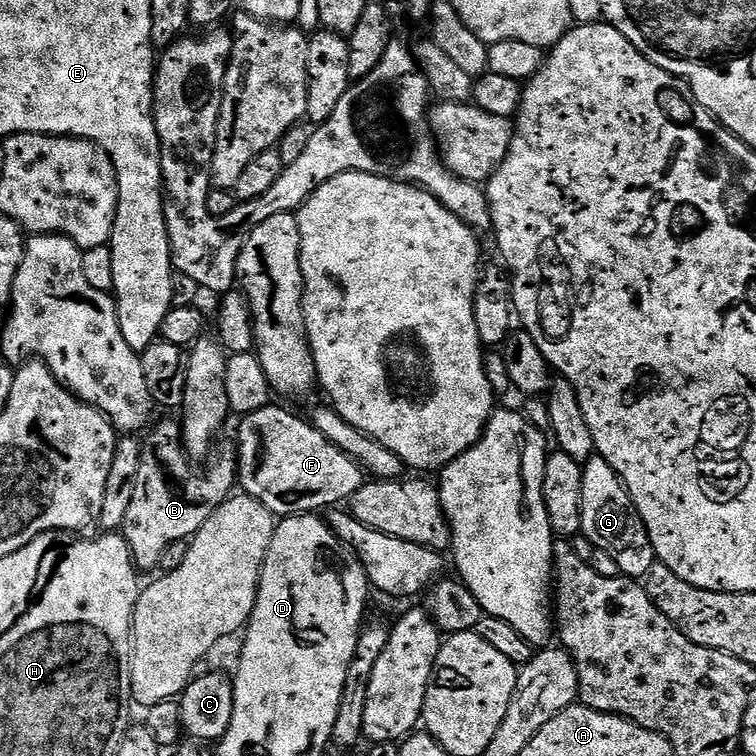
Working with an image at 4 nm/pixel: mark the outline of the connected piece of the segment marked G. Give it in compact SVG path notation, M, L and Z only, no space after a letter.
M598 454L591 456L582 466L582 526L581 533L598 552L610 554L618 562L620 575L629 578L647 577L653 564L657 563L656 551L648 537L646 526L624 489L620 476Z

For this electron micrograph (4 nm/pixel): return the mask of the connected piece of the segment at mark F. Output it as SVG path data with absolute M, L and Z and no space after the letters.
M269 406L254 410L254 414L243 417L239 423L240 433L237 434L236 440L240 445L235 445L234 448L238 457L239 487L247 495L262 502L262 506L266 506L266 510L270 510L277 518L316 514L321 510L343 505L351 501L353 494L366 482L364 469L342 450L338 450L338 446L334 446L334 442L330 442L330 438L320 433L305 417L303 420L284 408Z

